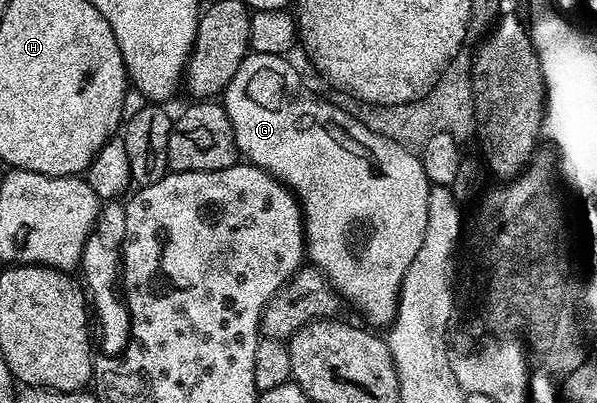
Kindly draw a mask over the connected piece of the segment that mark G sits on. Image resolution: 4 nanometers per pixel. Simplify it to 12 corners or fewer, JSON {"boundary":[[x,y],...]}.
{"boundary":[[249,52],[237,150],[296,194],[307,260],[388,327],[426,235],[413,150]]}

